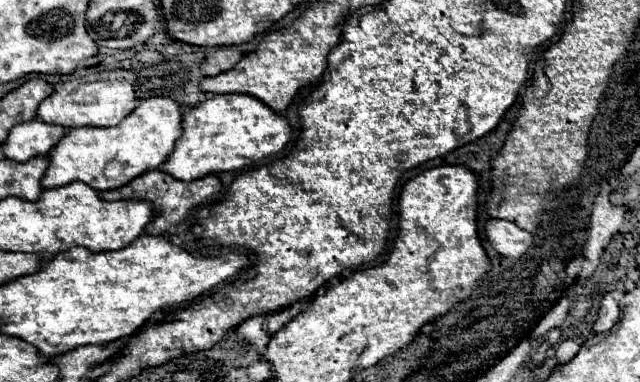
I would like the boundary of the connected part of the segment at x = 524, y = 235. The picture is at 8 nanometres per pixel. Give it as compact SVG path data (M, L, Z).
M488 220L484 234L490 246L506 258L520 258L532 246L532 234L508 220Z

